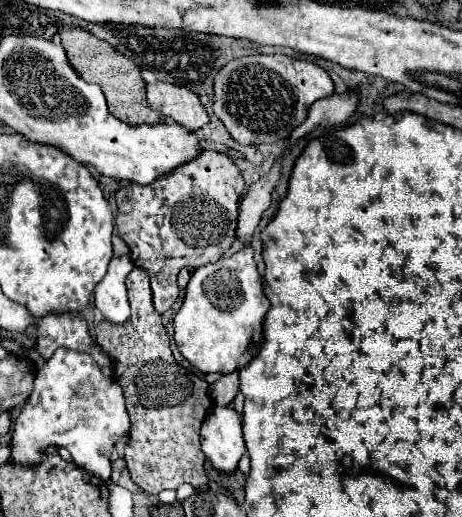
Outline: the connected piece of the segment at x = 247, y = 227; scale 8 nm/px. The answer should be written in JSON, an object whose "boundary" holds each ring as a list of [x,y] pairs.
{"boundary":[[[276,162],[264,178],[260,178],[256,184],[248,188],[248,194],[242,198],[238,208],[238,228],[236,238],[242,244],[248,244],[252,240],[252,234],[264,214],[264,210],[270,206],[270,194],[280,178],[280,162]]]}

